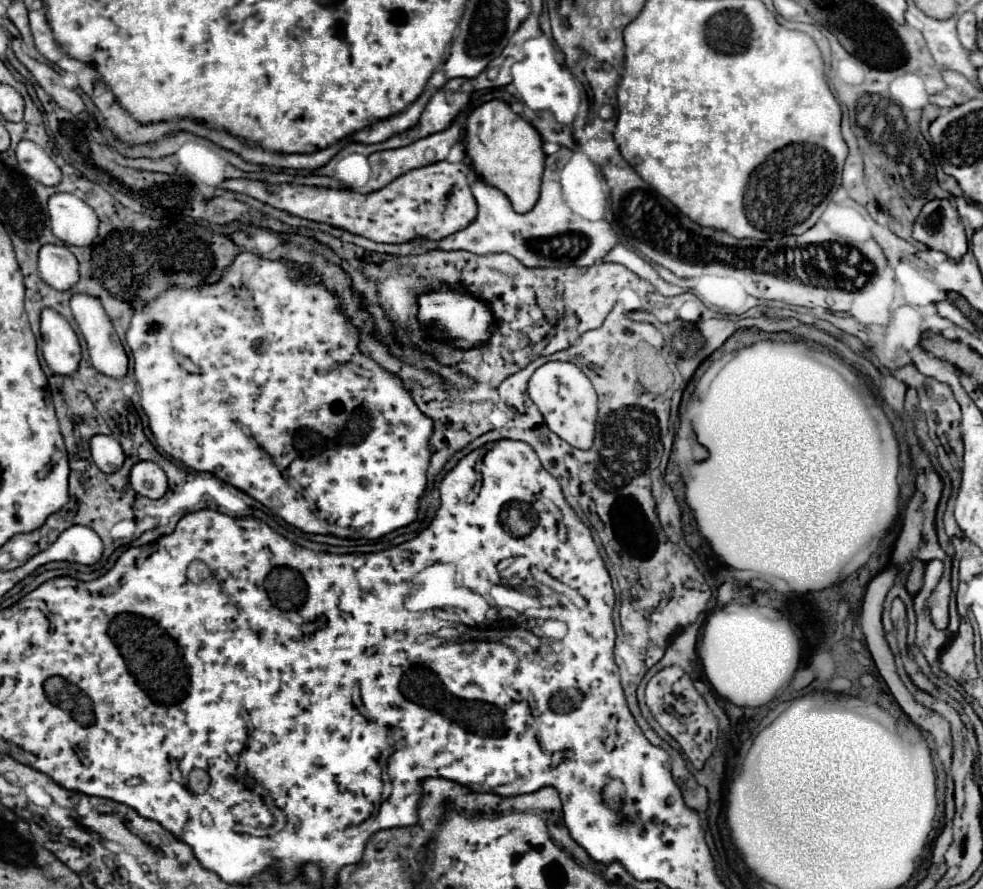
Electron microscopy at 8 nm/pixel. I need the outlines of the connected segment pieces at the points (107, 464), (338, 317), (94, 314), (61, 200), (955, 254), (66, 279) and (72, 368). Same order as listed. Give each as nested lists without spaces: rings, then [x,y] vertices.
[[[103,434],[91,438],[91,456],[93,462],[99,466],[99,470],[103,470],[105,474],[117,472],[125,462],[125,454],[119,440]]]
[[[239,254],[235,262],[225,270],[217,284],[195,288],[171,288],[155,302],[135,312],[127,330],[127,344],[135,358],[135,378],[141,388],[141,406],[149,416],[149,426],[155,442],[173,458],[197,472],[211,472],[227,484],[249,494],[281,516],[287,524],[307,534],[333,534],[339,538],[381,538],[401,526],[411,524],[417,518],[419,496],[425,490],[425,472],[429,466],[427,440],[433,432],[433,422],[421,414],[411,394],[403,388],[399,378],[385,372],[371,358],[359,354],[357,336],[353,326],[343,314],[339,314],[339,300],[331,296],[317,280],[303,274],[303,280],[293,282],[289,278],[289,266],[283,262],[261,260],[255,254]]]
[[[75,294],[71,298],[71,310],[73,310],[75,322],[79,324],[81,334],[85,336],[89,356],[91,356],[91,362],[93,362],[95,370],[109,376],[109,378],[123,378],[127,374],[127,368],[129,368],[129,358],[125,354],[125,348],[123,348],[123,344],[121,344],[111,320],[109,320],[105,308],[101,308],[101,302],[93,296],[87,296],[87,294]]]
[[[53,194],[49,218],[53,234],[67,246],[89,246],[97,238],[99,218],[95,210],[73,194]]]
[[[931,200],[915,220],[913,238],[957,262],[967,252],[967,238],[957,210],[949,200]]]
[[[43,246],[39,252],[39,276],[55,290],[65,292],[79,280],[77,258],[67,246]]]
[[[43,310],[41,314],[43,356],[49,368],[61,376],[73,376],[81,362],[79,338],[69,322],[55,310]]]

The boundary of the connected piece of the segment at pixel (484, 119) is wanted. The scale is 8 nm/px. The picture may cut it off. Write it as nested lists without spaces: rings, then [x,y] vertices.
[[[503,100],[485,102],[485,104],[477,106],[467,118],[467,124],[465,124],[465,152],[471,160],[473,170],[477,172],[477,176],[483,182],[501,190],[511,200],[513,210],[519,212],[519,214],[529,212],[539,200],[539,184],[541,184],[541,174],[543,174],[543,166],[545,166],[545,154],[543,154],[541,146],[543,146],[543,142],[541,142],[539,132],[527,120],[517,116]]]

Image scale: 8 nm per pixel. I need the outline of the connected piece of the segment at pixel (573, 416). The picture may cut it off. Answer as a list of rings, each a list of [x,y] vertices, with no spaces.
[[[567,362],[543,364],[531,376],[527,394],[535,402],[535,406],[541,406],[541,414],[551,432],[559,434],[559,438],[573,438],[573,442],[579,442],[579,448],[583,450],[589,450],[593,446],[598,397],[591,380],[575,364],[567,364]]]

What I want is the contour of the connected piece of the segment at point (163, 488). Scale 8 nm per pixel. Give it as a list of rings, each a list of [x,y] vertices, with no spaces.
[[[139,462],[133,466],[131,470],[131,484],[133,490],[139,492],[141,496],[159,500],[167,494],[169,484],[167,484],[167,476],[165,472],[155,464],[155,462]]]

